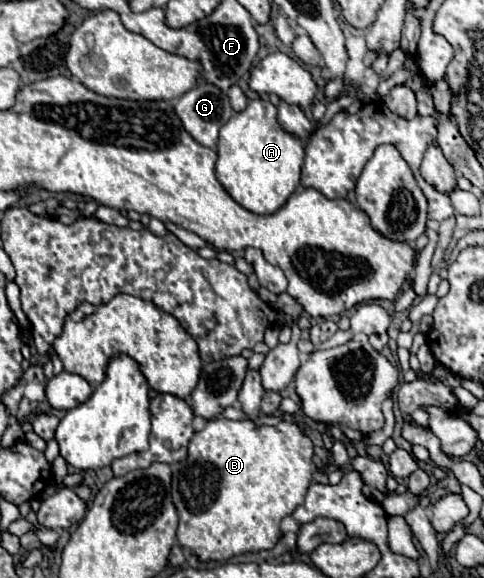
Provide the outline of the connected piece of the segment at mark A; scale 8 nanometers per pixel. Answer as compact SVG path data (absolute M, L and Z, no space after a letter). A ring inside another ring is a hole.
M253 99L245 111L235 113L229 123L225 123L219 131L219 145L217 145L217 165L215 165L215 173L219 183L225 187L225 191L247 211L257 213L257 215L271 215L277 209L281 209L289 195L295 191L295 187L301 181L301 167L303 167L303 157L305 151L301 147L301 141L295 139L293 135L285 133L279 125L277 125L277 109L273 103L269 103L267 99Z

